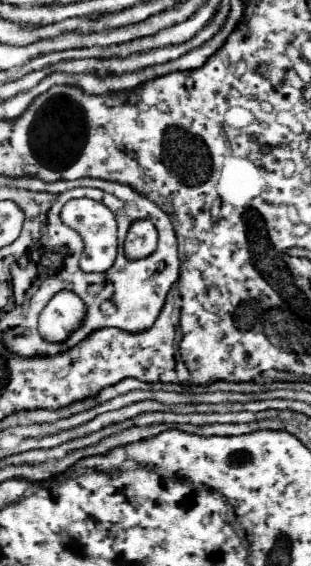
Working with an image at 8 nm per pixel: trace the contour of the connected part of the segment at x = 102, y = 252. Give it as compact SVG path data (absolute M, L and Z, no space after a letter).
M72 199L62 207L62 221L72 227L76 233L80 233L84 241L84 253L80 259L80 269L88 273L104 273L114 265L114 257L118 253L118 231L116 231L116 219L112 211L92 199Z

